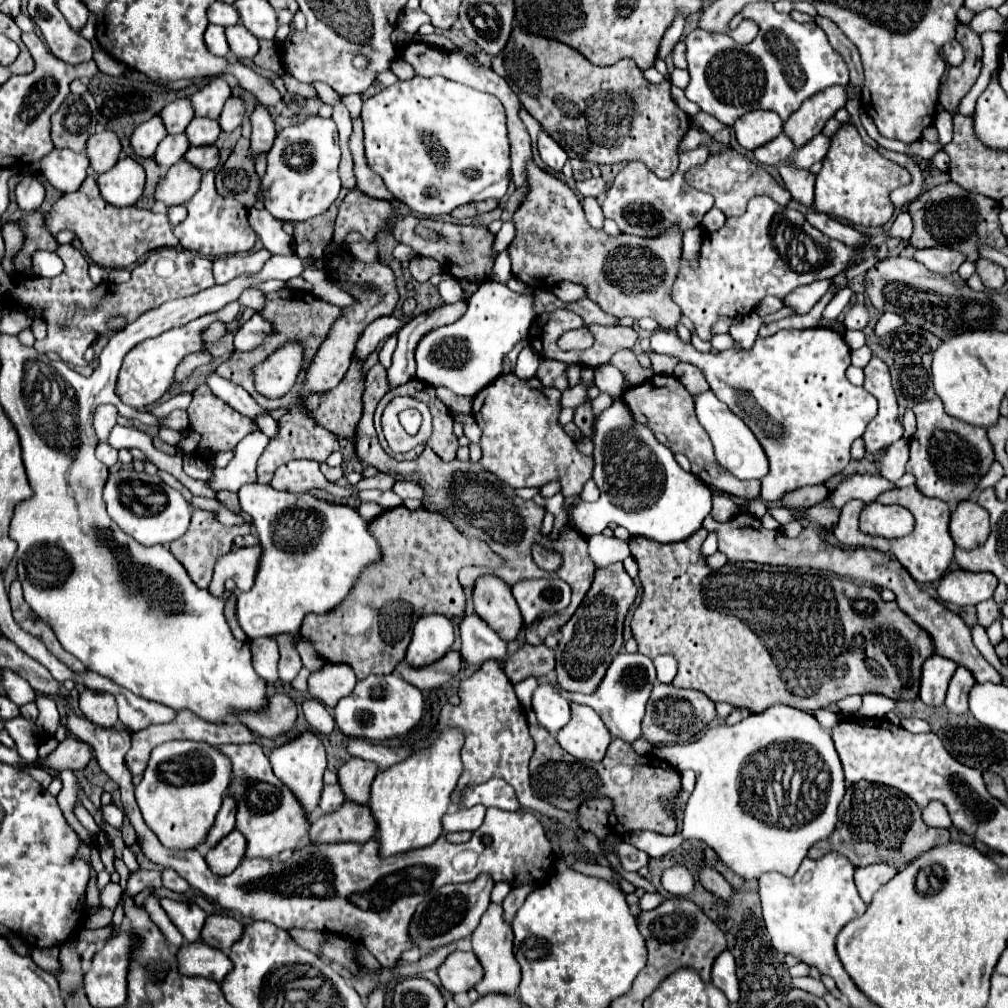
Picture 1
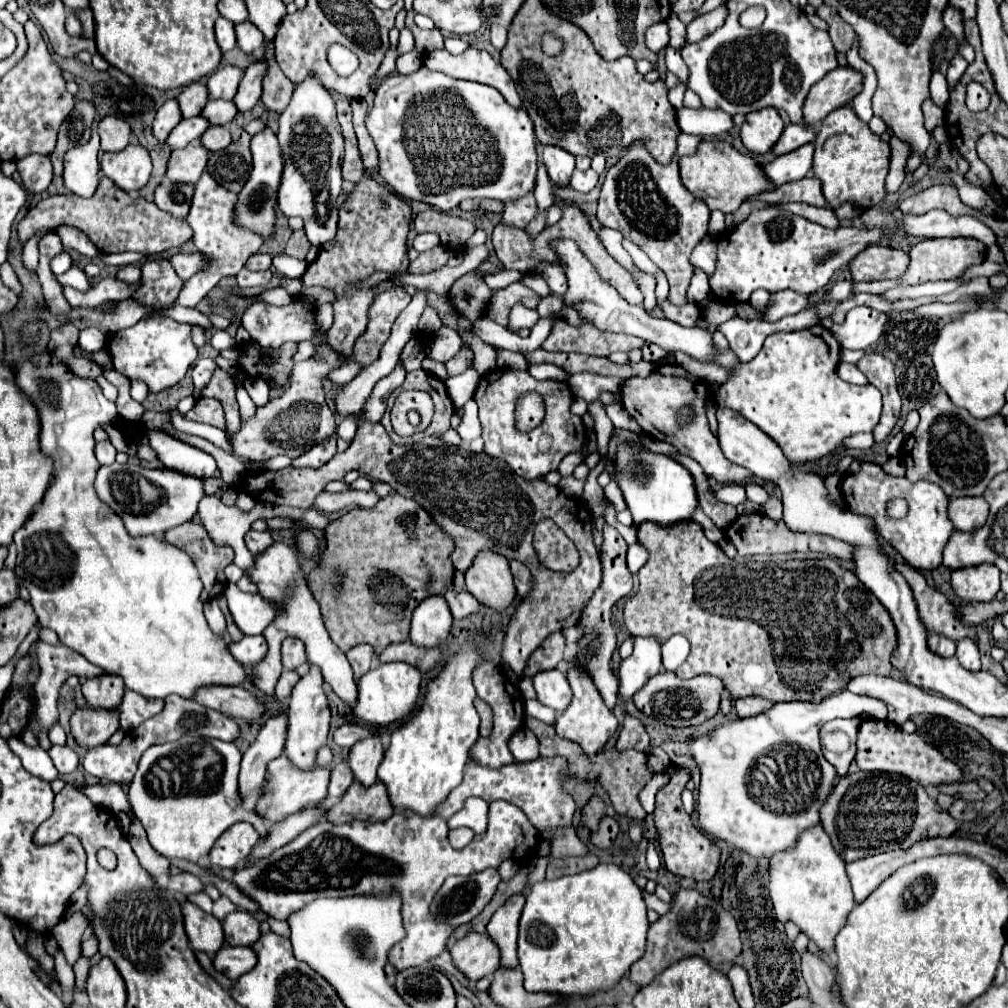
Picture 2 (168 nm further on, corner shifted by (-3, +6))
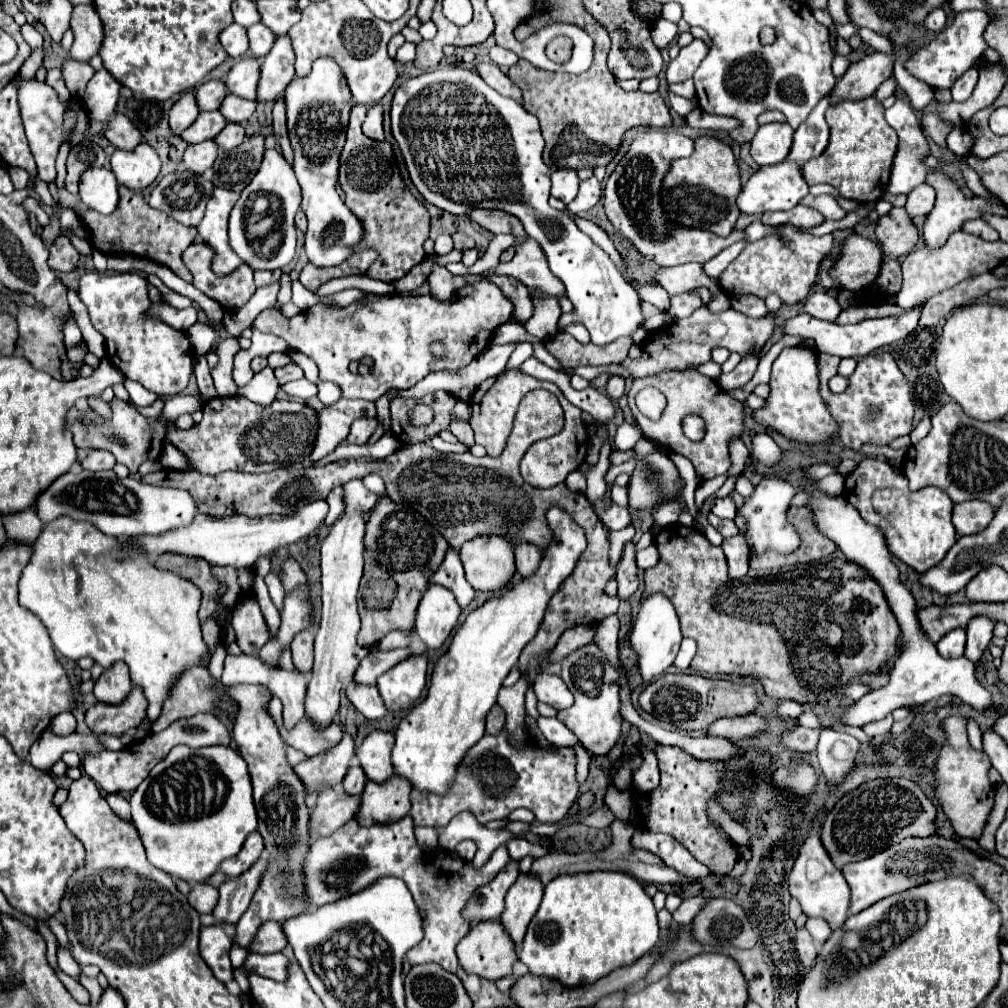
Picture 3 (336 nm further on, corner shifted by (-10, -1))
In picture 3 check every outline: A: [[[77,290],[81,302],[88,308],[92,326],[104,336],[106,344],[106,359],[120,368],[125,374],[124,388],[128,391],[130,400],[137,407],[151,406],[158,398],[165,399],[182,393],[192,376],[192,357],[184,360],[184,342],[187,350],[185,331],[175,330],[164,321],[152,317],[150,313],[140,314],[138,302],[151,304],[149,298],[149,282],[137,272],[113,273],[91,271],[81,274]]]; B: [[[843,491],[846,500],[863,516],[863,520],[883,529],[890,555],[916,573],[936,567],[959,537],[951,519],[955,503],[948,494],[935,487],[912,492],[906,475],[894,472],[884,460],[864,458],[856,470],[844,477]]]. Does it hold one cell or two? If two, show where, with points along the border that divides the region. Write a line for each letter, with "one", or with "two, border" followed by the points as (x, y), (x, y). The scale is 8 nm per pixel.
A: two, border (126, 378), (135, 379), (159, 397)
B: one

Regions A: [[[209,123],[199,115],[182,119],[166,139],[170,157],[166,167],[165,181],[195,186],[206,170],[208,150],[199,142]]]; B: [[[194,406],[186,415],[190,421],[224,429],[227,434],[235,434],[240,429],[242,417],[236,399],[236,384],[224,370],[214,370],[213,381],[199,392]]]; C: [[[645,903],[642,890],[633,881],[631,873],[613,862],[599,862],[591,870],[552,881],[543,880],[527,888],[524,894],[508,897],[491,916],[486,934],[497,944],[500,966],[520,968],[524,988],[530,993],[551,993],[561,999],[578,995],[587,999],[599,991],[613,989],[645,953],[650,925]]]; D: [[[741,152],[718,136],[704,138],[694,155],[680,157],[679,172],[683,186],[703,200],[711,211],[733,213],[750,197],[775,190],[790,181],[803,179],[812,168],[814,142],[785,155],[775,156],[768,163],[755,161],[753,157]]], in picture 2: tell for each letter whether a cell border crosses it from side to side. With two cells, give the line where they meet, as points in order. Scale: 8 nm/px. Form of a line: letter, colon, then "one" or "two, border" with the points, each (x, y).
A: two, border (198, 141), (190, 142), (183, 148), (170, 150)
B: two, border (198, 398), (211, 397), (220, 403), (226, 429)
C: two, border (524, 894), (524, 902), (517, 928), (517, 960), (520, 967)
D: two, border (762, 163), (761, 169), (765, 176), (777, 186)

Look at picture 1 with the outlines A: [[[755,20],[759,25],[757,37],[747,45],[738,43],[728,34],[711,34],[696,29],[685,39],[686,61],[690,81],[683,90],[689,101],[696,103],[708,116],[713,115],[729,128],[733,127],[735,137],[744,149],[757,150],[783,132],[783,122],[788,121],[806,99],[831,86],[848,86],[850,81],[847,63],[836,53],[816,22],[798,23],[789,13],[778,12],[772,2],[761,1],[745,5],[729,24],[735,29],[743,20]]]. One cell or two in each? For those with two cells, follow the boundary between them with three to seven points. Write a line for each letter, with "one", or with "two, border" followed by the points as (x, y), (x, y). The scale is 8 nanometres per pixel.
A: two, border (782, 122), (771, 110), (751, 109), (746, 111), (733, 126)

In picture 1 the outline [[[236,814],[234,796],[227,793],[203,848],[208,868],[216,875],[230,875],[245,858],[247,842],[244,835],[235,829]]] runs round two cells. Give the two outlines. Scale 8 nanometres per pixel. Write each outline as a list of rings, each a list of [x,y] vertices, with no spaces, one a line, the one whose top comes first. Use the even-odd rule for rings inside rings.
[[[225,794],[221,809],[217,813],[213,830],[209,831],[208,841],[205,842],[204,851],[210,850],[220,842],[225,835],[235,829],[237,804],[232,794]]]
[[[234,829],[210,850],[204,851],[205,861],[212,873],[230,875],[245,858],[246,848],[246,838]]]

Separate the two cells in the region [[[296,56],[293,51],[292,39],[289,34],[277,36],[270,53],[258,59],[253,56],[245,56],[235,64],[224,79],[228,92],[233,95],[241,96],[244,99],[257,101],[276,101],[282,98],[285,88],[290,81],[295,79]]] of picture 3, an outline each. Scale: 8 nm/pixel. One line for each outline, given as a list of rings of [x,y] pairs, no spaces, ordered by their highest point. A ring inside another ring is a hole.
[[[289,34],[277,36],[270,53],[261,59],[261,74],[257,88],[257,101],[276,101],[295,79],[296,56]]]
[[[245,56],[235,64],[224,79],[228,92],[244,99],[257,99],[257,88],[261,74],[261,59]]]

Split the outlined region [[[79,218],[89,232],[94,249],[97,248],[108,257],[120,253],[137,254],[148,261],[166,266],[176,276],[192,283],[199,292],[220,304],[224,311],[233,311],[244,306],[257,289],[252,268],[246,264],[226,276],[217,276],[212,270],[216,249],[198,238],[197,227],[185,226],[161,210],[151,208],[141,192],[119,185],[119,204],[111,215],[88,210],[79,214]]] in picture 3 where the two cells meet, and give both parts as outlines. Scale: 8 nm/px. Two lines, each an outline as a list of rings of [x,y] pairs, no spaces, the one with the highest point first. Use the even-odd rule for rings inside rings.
[[[119,185],[119,204],[117,210],[111,215],[88,210],[79,214],[79,218],[89,232],[93,248],[97,248],[108,257],[120,253],[137,254],[148,261],[170,268],[182,280],[188,283],[193,282],[191,272],[184,265],[183,252],[190,244],[197,241],[199,235],[197,227],[185,226],[161,210],[151,208],[141,192]]]
[[[198,238],[197,241],[194,241],[193,244],[190,244],[190,246],[184,250],[183,261],[184,265],[188,267],[189,272],[192,274],[192,285],[195,286],[199,292],[204,293],[208,298],[220,304],[224,311],[233,311],[244,306],[252,299],[252,295],[257,289],[256,285],[254,285],[252,268],[243,264],[226,276],[217,276],[212,270],[214,257],[216,257],[215,247],[204,243],[201,238]]]

